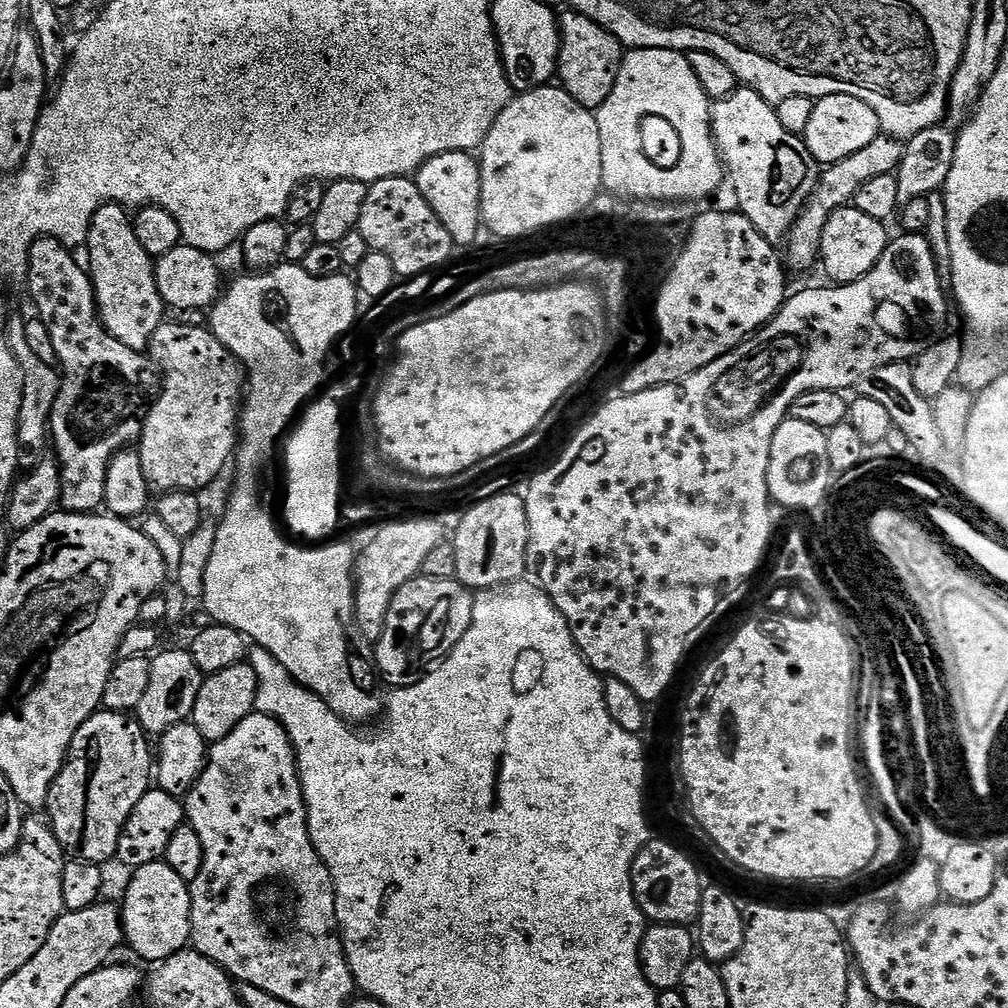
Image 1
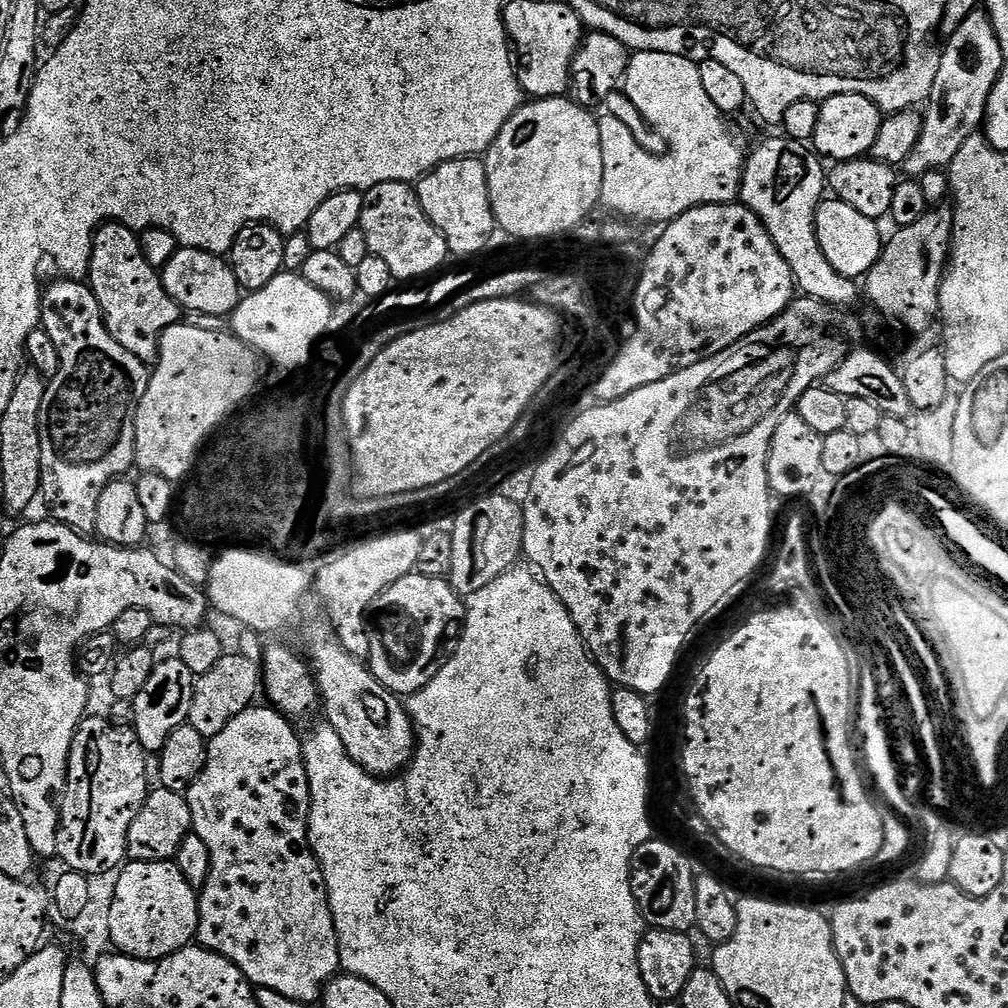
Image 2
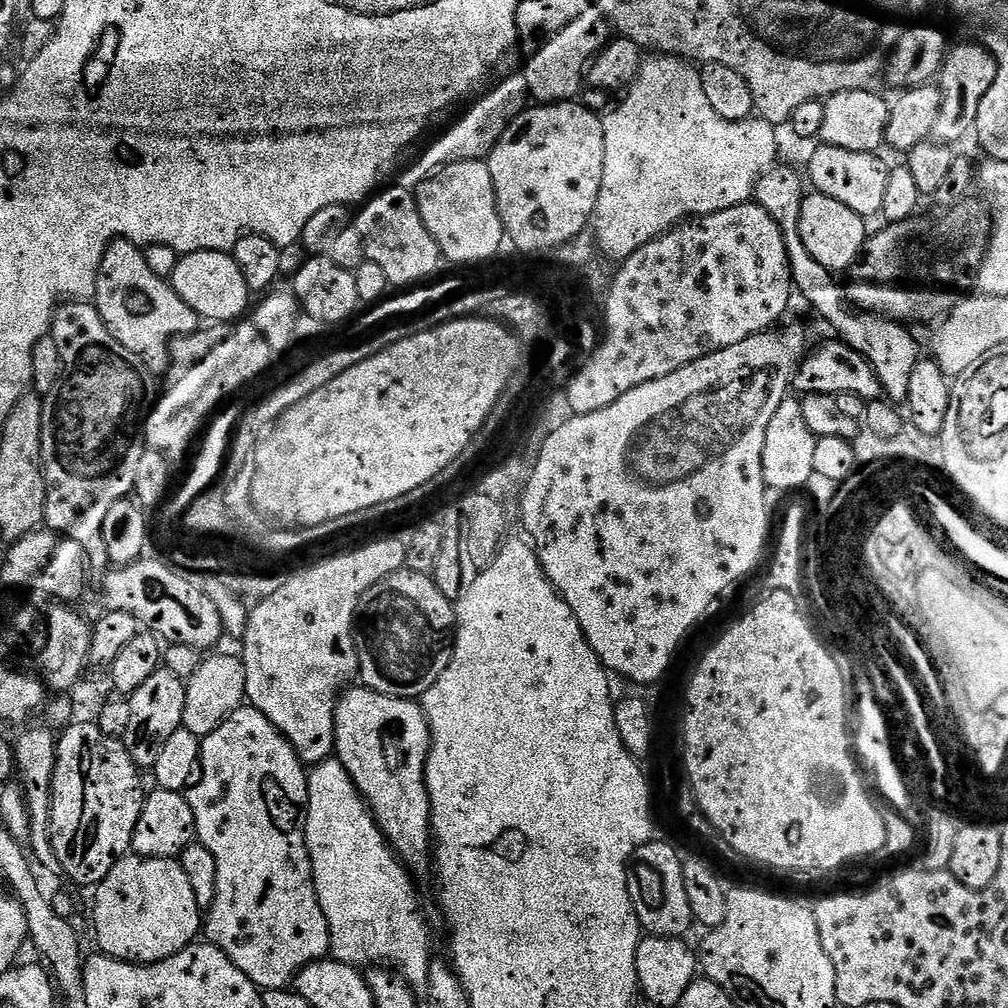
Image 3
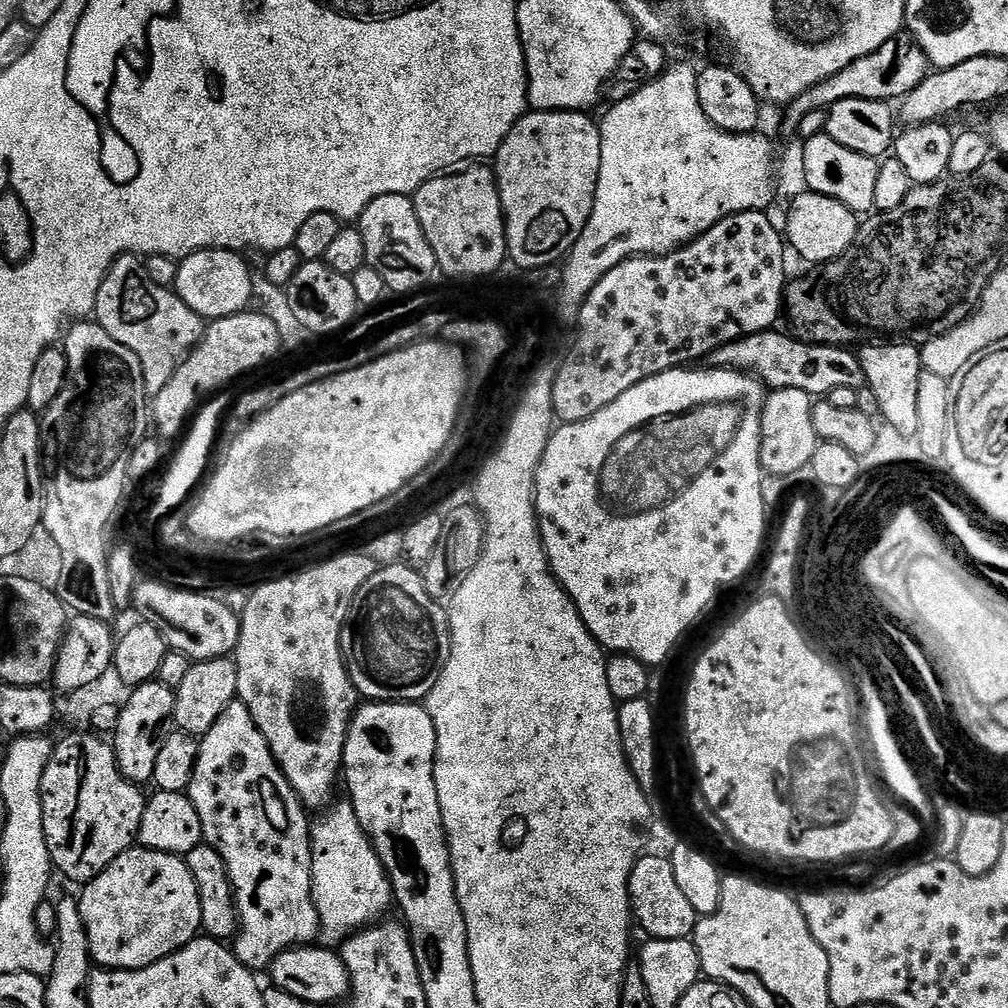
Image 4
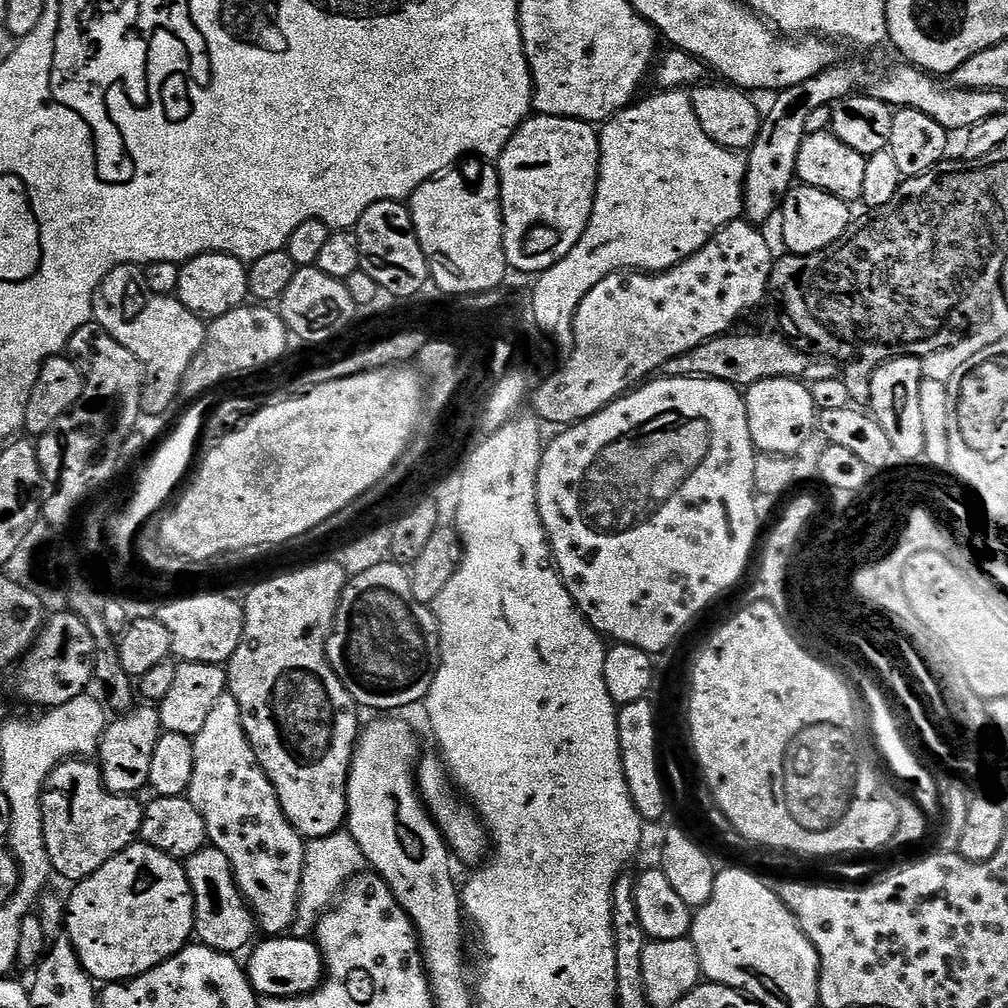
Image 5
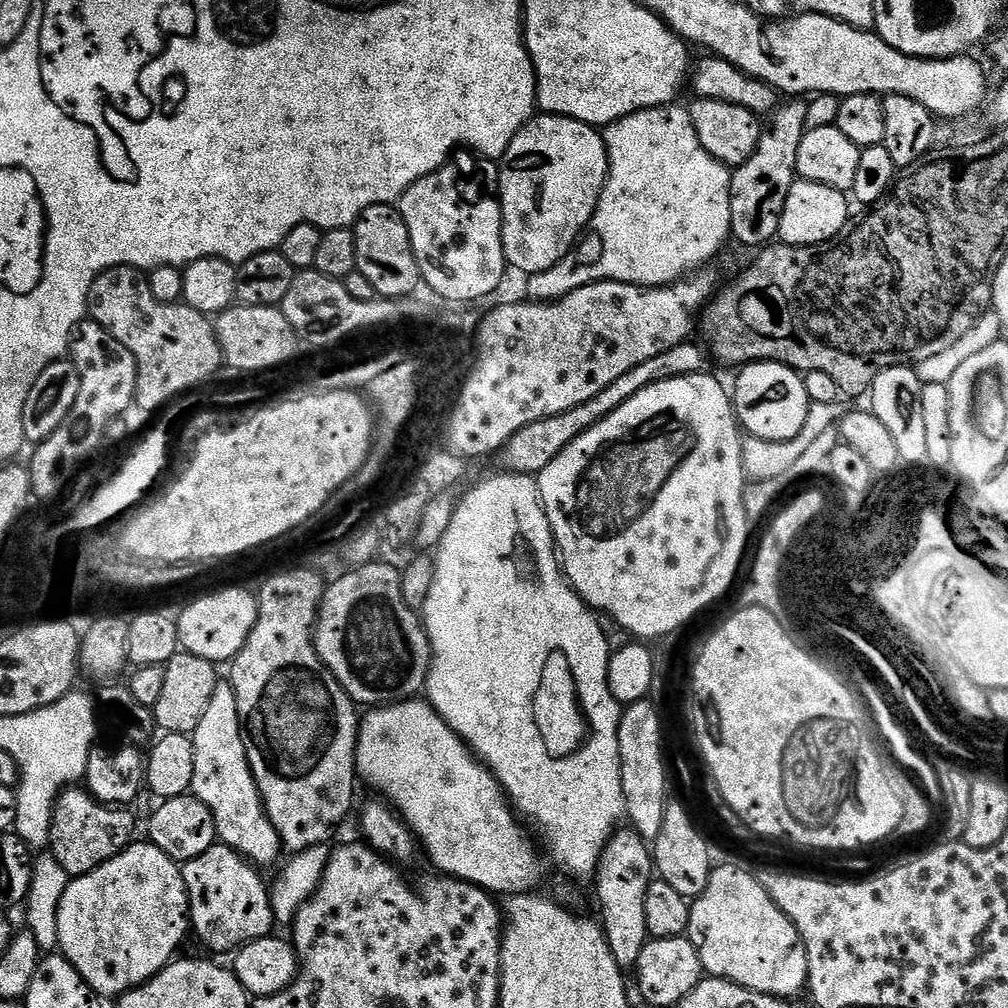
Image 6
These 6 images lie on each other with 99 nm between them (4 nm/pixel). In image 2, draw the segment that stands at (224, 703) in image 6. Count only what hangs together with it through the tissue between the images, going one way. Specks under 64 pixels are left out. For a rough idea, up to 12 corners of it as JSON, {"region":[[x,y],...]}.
{"region":[[242,710],[187,790],[199,947],[302,1006],[342,968],[293,721]]}

